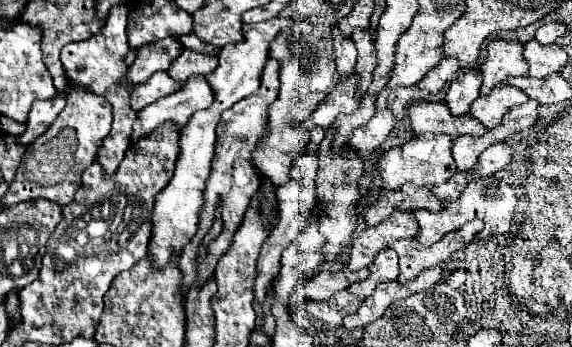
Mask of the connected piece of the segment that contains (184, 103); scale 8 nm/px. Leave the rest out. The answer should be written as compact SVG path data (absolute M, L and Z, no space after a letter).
M192 78L184 88L174 92L172 96L160 98L148 108L140 110L136 122L132 124L130 142L136 144L140 138L156 132L164 122L174 122L178 128L186 126L190 116L198 110L204 110L212 104L212 88L206 78Z

